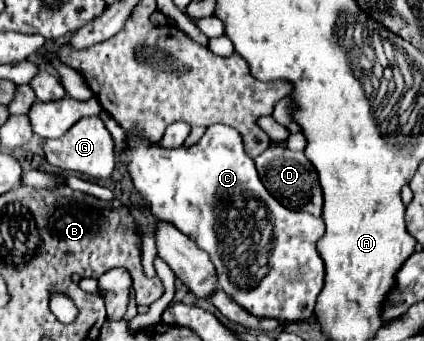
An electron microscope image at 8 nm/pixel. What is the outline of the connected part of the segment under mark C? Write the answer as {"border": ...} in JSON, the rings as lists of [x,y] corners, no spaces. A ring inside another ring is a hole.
{"border":[[[213,124],[207,128],[203,138],[189,148],[161,148],[161,142],[147,140],[135,128],[127,132],[119,160],[127,166],[133,186],[149,204],[153,216],[157,216],[161,222],[173,224],[209,254],[217,270],[217,284],[225,294],[231,296],[231,300],[255,316],[277,318],[281,322],[309,320],[313,316],[325,272],[323,260],[315,248],[317,240],[325,232],[323,218],[289,210],[269,194],[255,170],[253,160],[245,154],[243,138],[235,128]]]}

